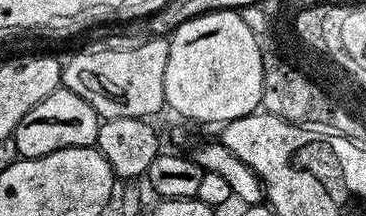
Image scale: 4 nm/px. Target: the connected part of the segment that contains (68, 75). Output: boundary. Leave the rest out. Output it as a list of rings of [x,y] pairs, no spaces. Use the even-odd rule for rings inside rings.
[[[147,37],[136,47],[124,51],[79,51],[63,63],[62,86],[77,93],[104,120],[137,118],[146,120],[165,104],[165,61],[169,61],[169,42],[163,37]]]

